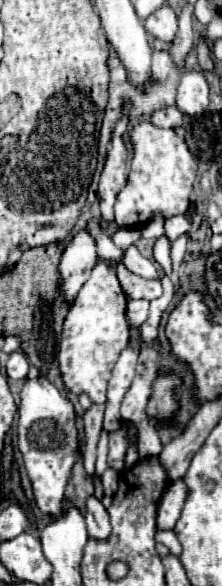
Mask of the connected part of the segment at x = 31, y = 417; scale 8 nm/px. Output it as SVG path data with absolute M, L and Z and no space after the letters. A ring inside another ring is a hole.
M27 378L19 404L19 450L33 486L39 510L51 518L59 518L65 500L65 488L75 462L81 458L79 430L75 426L75 408L47 378Z

